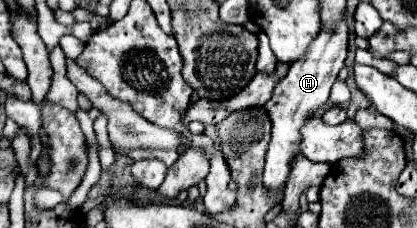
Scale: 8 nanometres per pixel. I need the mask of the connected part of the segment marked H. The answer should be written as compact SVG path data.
M342 16L336 24L322 28L320 34L310 44L310 48L306 50L306 54L298 58L294 66L290 66L286 78L276 84L272 98L264 106L272 120L272 140L266 154L264 184L272 192L278 192L284 188L290 172L290 160L296 154L300 154L302 124L306 124L308 116L312 116L318 110L318 106L322 106L330 96L330 88L336 82L338 72L344 66L344 60L348 54L348 34L350 34L350 28L346 22L346 16Z

